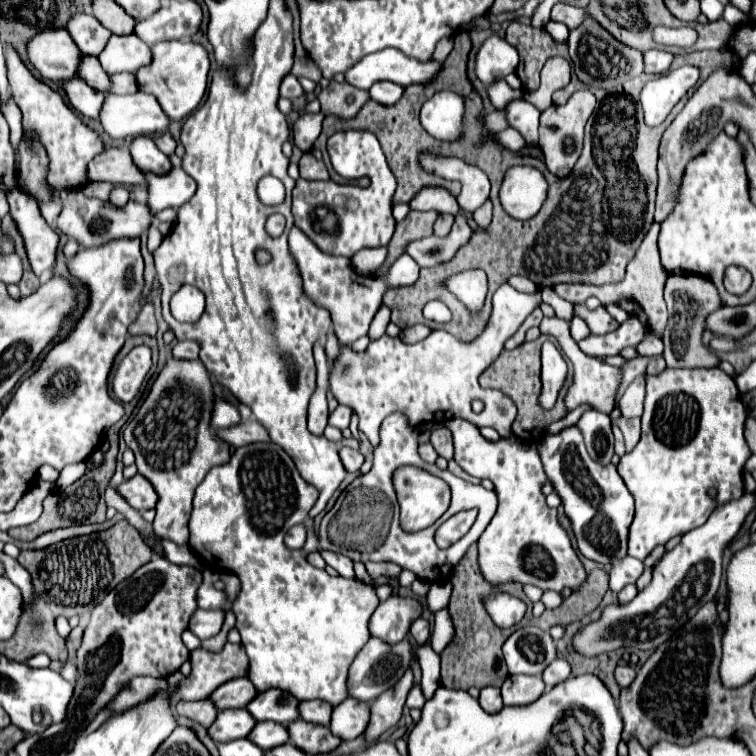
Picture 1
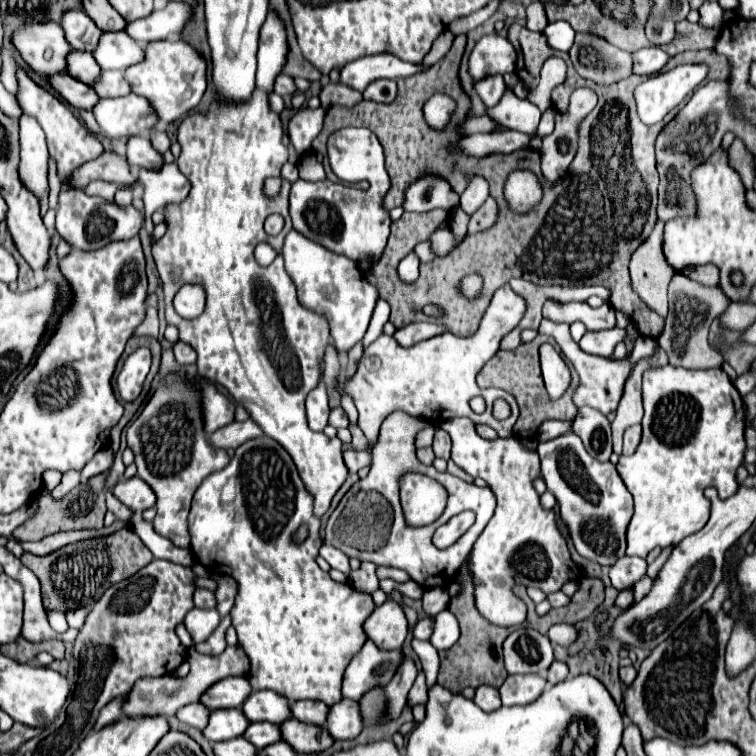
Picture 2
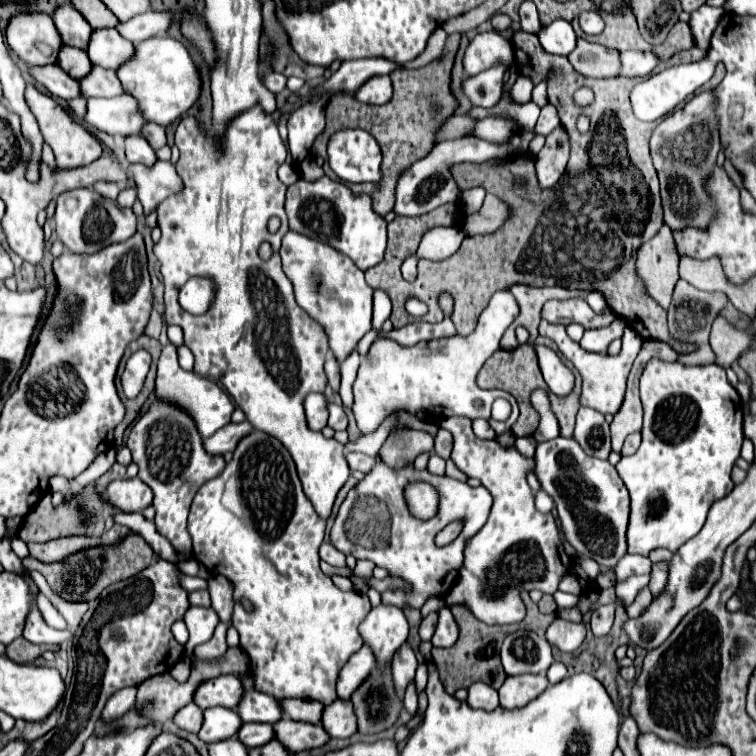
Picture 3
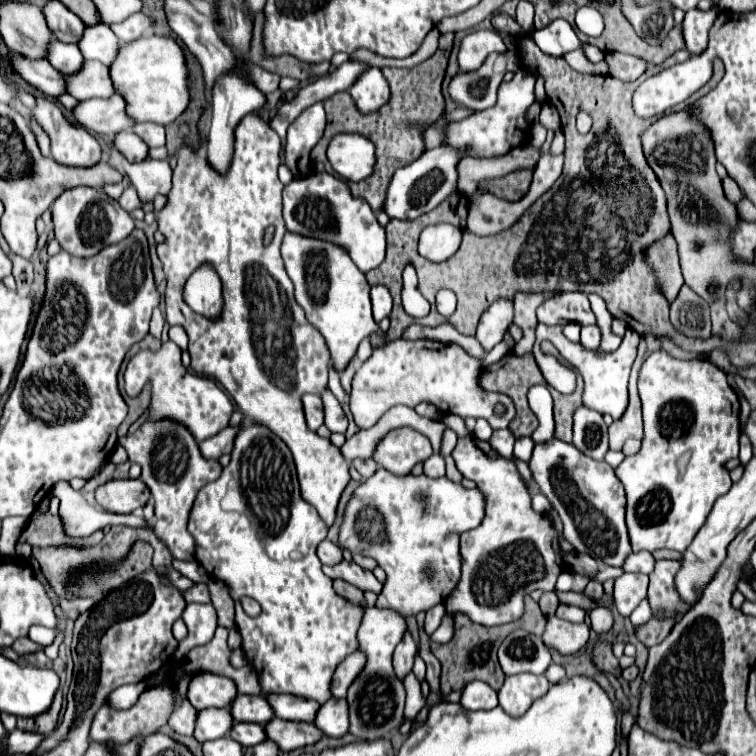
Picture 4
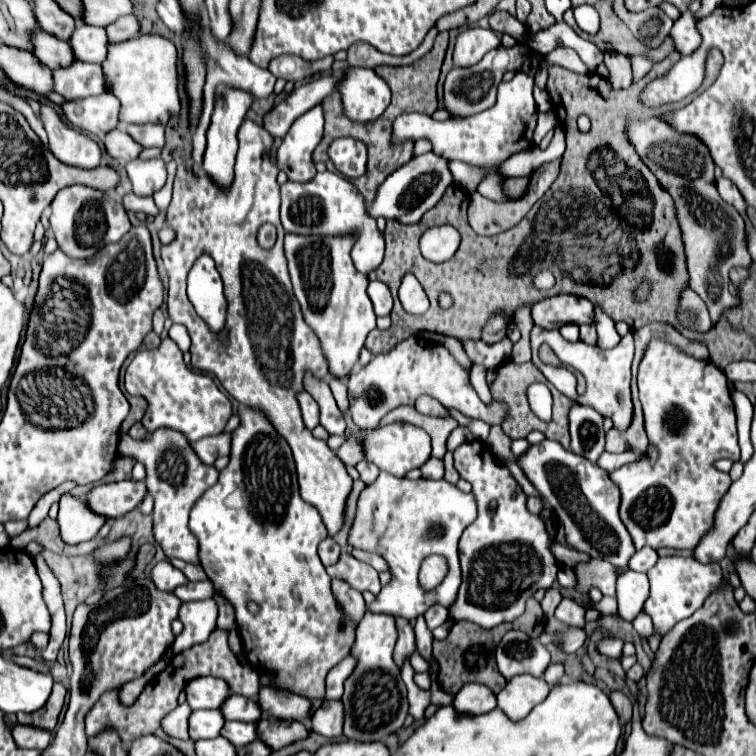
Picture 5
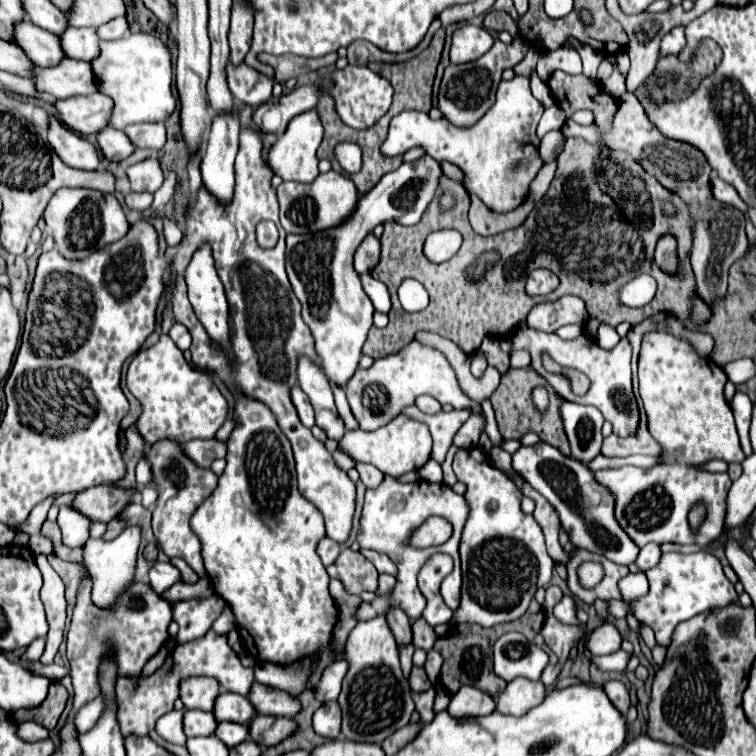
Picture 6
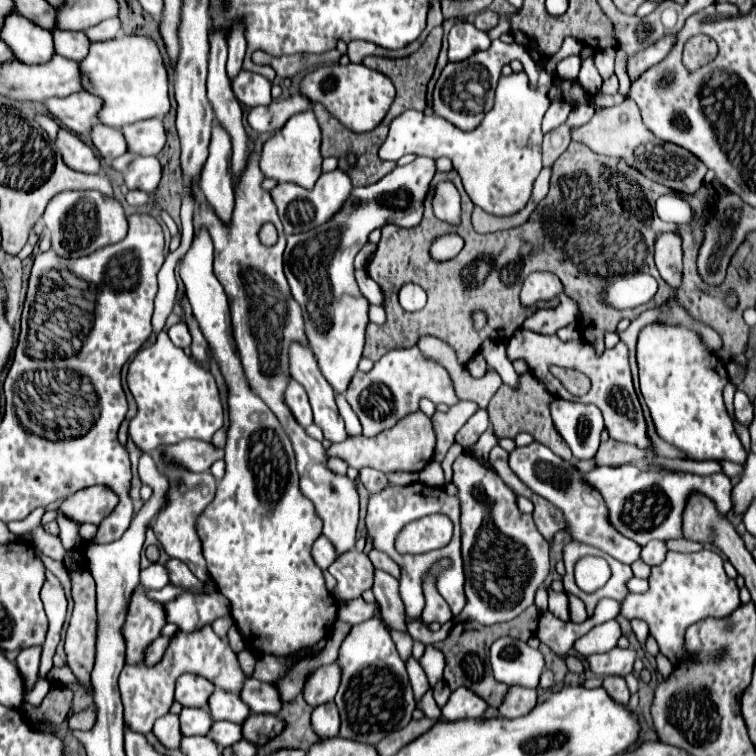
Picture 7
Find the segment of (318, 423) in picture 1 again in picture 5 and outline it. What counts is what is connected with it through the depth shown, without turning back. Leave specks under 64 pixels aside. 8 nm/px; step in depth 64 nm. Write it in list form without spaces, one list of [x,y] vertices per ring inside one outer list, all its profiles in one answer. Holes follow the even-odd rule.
[[[300,392],[298,402],[300,402],[300,408],[302,408],[302,418],[304,418],[306,428],[314,430],[320,424],[320,408],[318,408],[316,400],[308,392]]]

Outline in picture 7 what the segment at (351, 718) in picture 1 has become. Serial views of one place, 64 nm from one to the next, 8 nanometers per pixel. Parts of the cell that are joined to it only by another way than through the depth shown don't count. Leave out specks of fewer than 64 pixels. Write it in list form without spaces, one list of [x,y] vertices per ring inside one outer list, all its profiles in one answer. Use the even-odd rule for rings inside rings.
[[[334,702],[316,706],[312,712],[312,728],[320,738],[334,738],[340,730],[340,716]]]

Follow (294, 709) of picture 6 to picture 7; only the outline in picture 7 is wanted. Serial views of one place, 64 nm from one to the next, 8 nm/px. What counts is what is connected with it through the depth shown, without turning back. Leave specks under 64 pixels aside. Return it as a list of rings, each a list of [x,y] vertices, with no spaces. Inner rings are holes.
[[[250,678],[244,684],[240,698],[250,706],[252,712],[262,712],[262,714],[278,714],[284,706],[278,688],[274,684],[264,684],[256,678]]]

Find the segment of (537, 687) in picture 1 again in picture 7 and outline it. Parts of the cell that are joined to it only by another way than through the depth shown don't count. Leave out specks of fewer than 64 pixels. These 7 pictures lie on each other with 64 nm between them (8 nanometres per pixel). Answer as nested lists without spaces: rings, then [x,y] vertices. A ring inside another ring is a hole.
[[[510,686],[498,712],[506,718],[518,718],[530,712],[538,702],[538,690],[536,688],[524,688],[524,686]]]

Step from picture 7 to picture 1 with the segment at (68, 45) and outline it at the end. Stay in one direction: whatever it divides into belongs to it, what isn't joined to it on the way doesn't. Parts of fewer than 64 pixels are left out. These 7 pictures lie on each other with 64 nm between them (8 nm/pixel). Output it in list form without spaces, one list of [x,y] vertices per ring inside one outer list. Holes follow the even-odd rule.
[[[134,34],[112,36],[98,60],[108,74],[136,72],[136,68],[148,66],[152,62],[152,52],[150,46]]]

